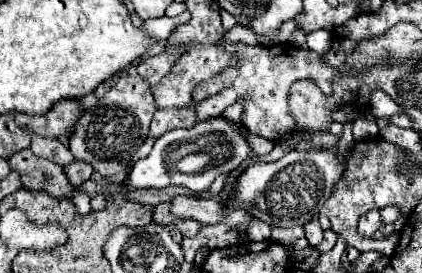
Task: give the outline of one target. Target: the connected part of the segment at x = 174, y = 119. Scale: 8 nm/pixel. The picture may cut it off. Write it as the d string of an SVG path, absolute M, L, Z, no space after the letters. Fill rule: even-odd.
M158 109L154 113L154 119L150 123L150 133L148 133L148 139L144 141L144 145L134 153L132 161L128 163L126 171L130 171L130 167L134 165L134 161L142 159L144 155L148 155L148 151L152 149L152 143L164 135L166 131L170 129L178 129L178 127L192 127L196 123L196 115L192 115L192 111L188 109Z

